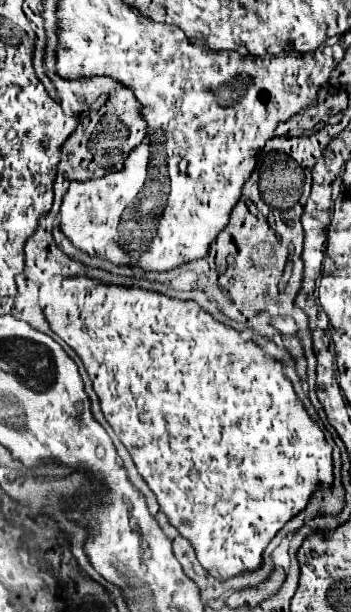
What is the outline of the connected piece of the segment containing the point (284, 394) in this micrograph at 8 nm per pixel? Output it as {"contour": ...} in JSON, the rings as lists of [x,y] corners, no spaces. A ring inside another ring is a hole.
{"contour":[[[72,276],[72,278],[52,278],[42,284],[42,296],[40,306],[44,312],[46,322],[50,324],[52,332],[56,332],[82,360],[94,392],[98,394],[100,408],[120,442],[130,452],[138,474],[144,478],[144,482],[154,492],[160,510],[168,516],[168,522],[194,546],[196,558],[202,564],[202,568],[214,576],[216,580],[228,580],[232,576],[238,576],[242,572],[252,572],[262,566],[262,554],[264,548],[270,544],[270,540],[282,530],[282,526],[298,516],[310,502],[312,494],[320,488],[332,488],[334,482],[334,468],[332,468],[332,448],[326,444],[322,430],[318,424],[310,418],[306,408],[302,406],[300,398],[296,396],[292,382],[284,374],[284,364],[276,360],[270,354],[264,354],[260,346],[256,346],[250,338],[246,340],[240,332],[236,332],[232,326],[218,322],[212,314],[202,310],[194,300],[178,300],[170,298],[152,290],[144,290],[138,286],[126,288],[116,284],[106,284],[100,280],[92,280],[86,276]]]}

